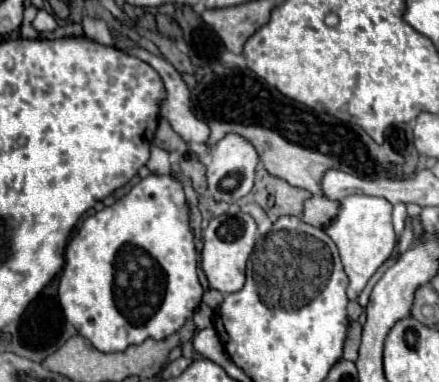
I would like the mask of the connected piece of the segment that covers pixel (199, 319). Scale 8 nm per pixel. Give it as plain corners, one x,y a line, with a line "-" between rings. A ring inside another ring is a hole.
202,302
200,306
198,306
198,310
194,312
194,324
196,324
196,328
198,330
202,330
202,328
208,328
210,324
212,324
212,316
214,316
214,312

